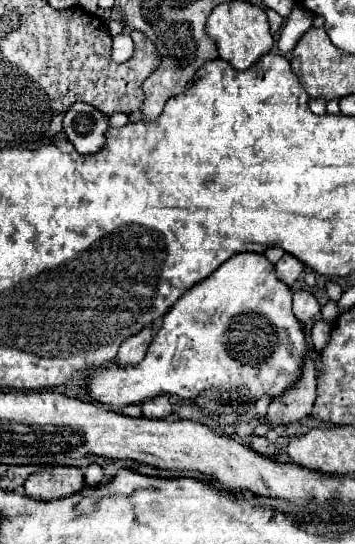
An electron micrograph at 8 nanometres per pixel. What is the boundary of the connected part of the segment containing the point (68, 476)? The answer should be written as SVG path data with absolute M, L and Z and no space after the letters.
M51 466L43 472L31 474L25 482L25 494L37 500L55 500L79 492L85 486L81 468Z

